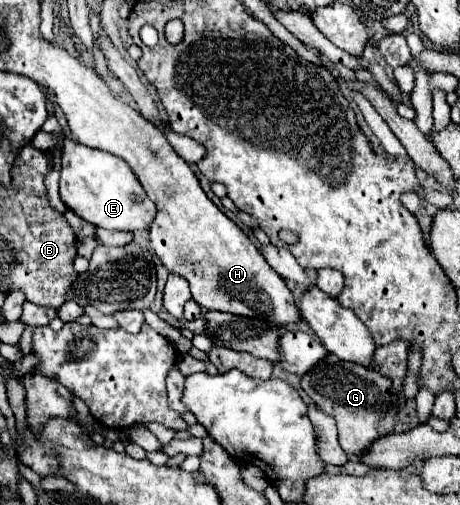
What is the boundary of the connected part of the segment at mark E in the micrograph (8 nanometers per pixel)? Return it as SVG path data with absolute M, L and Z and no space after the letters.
M70 139L64 141L62 149L60 197L78 217L110 231L148 229L156 217L156 205L150 201L126 161L106 151L74 143Z

